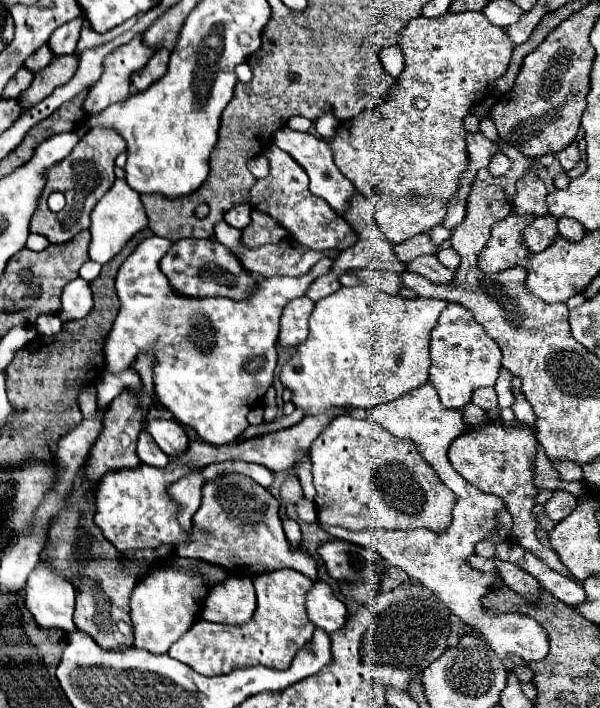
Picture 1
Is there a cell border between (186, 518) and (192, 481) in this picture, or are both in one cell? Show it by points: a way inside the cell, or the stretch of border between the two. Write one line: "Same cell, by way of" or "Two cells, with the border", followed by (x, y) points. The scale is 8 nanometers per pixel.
Same cell, by way of (192, 501)

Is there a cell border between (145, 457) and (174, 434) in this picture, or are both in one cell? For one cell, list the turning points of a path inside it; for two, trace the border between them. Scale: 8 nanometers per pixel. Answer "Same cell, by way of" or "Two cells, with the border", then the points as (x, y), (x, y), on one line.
Two cells, with the border (143, 430), (146, 430), (146, 433), (152, 436), (161, 452), (166, 453), (171, 458)

